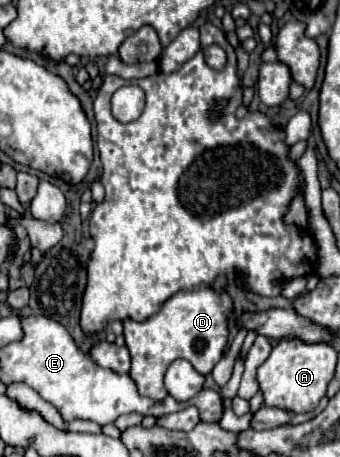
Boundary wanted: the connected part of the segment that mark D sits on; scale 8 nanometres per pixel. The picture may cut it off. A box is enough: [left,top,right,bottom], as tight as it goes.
[125,286,233,400]

